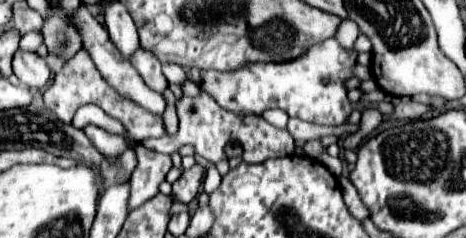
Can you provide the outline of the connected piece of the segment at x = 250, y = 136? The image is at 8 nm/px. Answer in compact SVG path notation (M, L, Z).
M200 90L200 96L190 98L182 96L176 102L178 108L178 118L180 118L180 128L172 136L162 136L162 138L148 138L142 144L154 152L162 154L174 154L182 146L190 144L194 146L196 154L202 158L208 158L212 164L224 158L224 146L228 142L240 142L243 147L242 160L244 162L264 162L268 158L282 158L290 156L296 152L296 140L288 132L288 128L276 128L270 122L266 122L260 114L236 114L226 108L222 108L208 92Z

